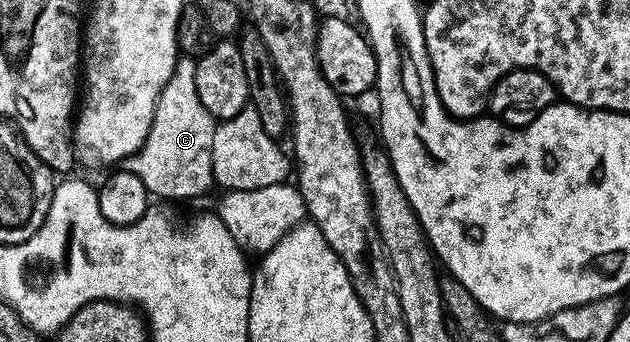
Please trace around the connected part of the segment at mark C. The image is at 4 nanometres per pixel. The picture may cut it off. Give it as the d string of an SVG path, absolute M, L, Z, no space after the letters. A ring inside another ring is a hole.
M186 55L176 60L173 75L157 99L149 135L139 152L134 154L135 165L130 166L129 172L137 175L137 179L146 181L148 190L192 193L199 197L207 188L215 185L211 170L211 148L217 122L209 115L209 111L205 111L205 103L201 103L195 63L196 58ZM159 177L175 177L175 181L162 181Z

